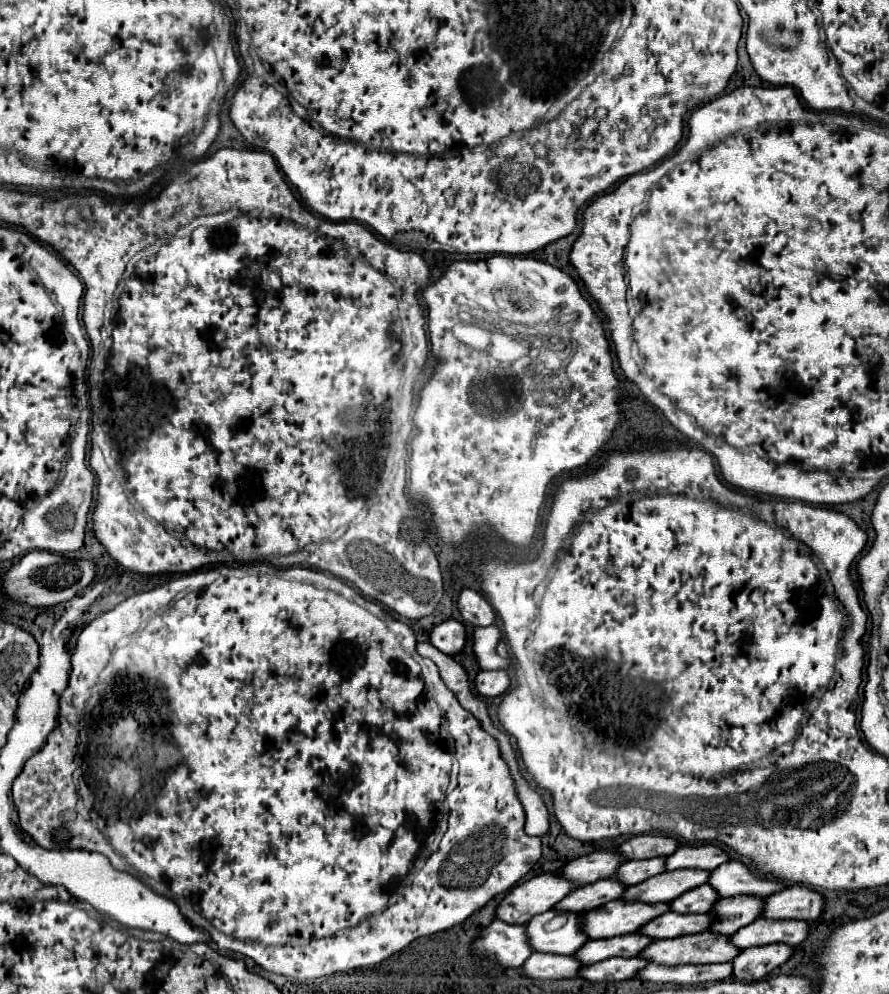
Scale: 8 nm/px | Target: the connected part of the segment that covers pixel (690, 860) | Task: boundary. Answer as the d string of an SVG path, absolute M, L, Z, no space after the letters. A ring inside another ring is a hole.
M685 844L675 854L667 856L667 870L679 868L701 868L701 870L715 870L723 862L731 858L727 852L715 844Z

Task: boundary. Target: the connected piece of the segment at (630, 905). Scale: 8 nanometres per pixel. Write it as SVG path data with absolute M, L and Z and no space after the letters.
M613 900L595 910L589 910L583 920L583 928L591 940L613 938L621 934L639 932L651 918L669 912L669 902L657 902L655 906L645 902Z

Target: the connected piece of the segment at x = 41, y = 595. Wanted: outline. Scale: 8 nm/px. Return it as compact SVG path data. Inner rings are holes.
M29 552L15 564L3 578L3 590L13 598L29 606L55 606L77 596L95 580L95 562L93 560L75 560L53 552Z

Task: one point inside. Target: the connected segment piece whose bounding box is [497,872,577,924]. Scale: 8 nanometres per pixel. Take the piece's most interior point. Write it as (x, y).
(538, 894)

